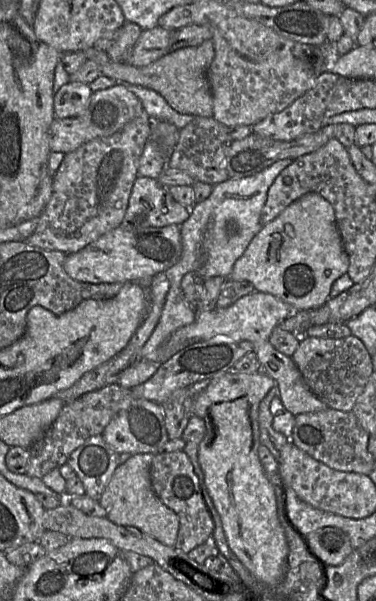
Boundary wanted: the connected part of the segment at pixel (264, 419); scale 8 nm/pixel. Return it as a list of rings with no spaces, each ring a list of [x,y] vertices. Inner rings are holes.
[[[274,386],[261,400],[258,407],[259,442],[269,449],[277,462],[279,462],[282,447],[288,441],[288,438],[275,431],[272,426],[273,416],[270,412],[270,403],[278,394],[278,387]]]

